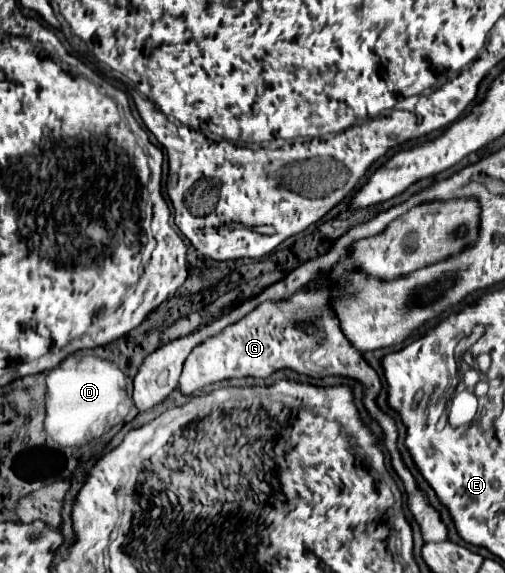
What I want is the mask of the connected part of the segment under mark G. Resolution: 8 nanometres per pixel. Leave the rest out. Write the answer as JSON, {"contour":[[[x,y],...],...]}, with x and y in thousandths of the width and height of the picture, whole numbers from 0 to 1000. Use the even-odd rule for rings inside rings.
{"contour":[[[651,489],[620,492],[612,506],[596,506],[596,513],[584,513],[580,524],[564,527],[525,527],[513,538],[505,538],[497,548],[489,548],[481,558],[469,565],[450,569],[438,583],[406,593],[406,600],[390,604],[362,642],[362,653],[354,660],[354,684],[362,691],[382,691],[386,684],[398,684],[410,670],[453,663],[453,660],[533,660],[541,649],[556,642],[572,642],[588,653],[604,656],[679,656],[707,663],[719,674],[719,705],[727,723],[750,736],[758,750],[758,778],[774,796],[774,817],[782,827],[794,834],[806,866],[810,866],[810,890],[818,904],[826,908],[834,921],[834,935],[842,946],[877,946],[885,942],[885,921],[873,911],[869,897],[850,883],[842,862],[826,852],[818,827],[802,817],[794,806],[790,785],[786,785],[786,747],[782,733],[758,719],[747,716],[743,709],[743,691],[754,681],[754,663],[747,649],[719,628],[715,614],[691,604],[671,576],[671,562],[659,555],[648,527],[648,499]],[[636,499],[636,506],[628,506]]]}

